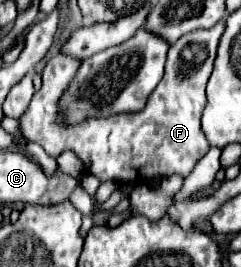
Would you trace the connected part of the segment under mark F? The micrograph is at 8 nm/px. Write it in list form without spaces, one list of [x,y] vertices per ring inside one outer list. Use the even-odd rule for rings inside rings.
[[[220,20],[212,30],[194,30],[192,34],[186,34],[170,46],[168,50],[168,60],[166,60],[166,72],[162,82],[156,86],[156,90],[150,94],[146,108],[142,112],[130,112],[130,114],[114,114],[108,118],[88,118],[82,124],[76,126],[62,126],[56,118],[58,114],[58,98],[66,90],[66,86],[72,80],[72,74],[76,74],[80,60],[56,54],[54,58],[48,60],[44,72],[42,72],[42,88],[34,94],[28,110],[18,118],[18,126],[22,136],[28,140],[40,144],[48,156],[60,156],[64,150],[72,150],[84,164],[84,172],[96,176],[100,182],[106,180],[116,180],[118,184],[126,186],[138,186],[138,184],[148,184],[154,178],[164,178],[172,174],[188,176],[192,172],[192,166],[210,150],[210,144],[200,128],[200,116],[206,106],[206,82],[212,74],[212,64],[216,58],[216,46],[218,40],[224,32],[224,20]]]

